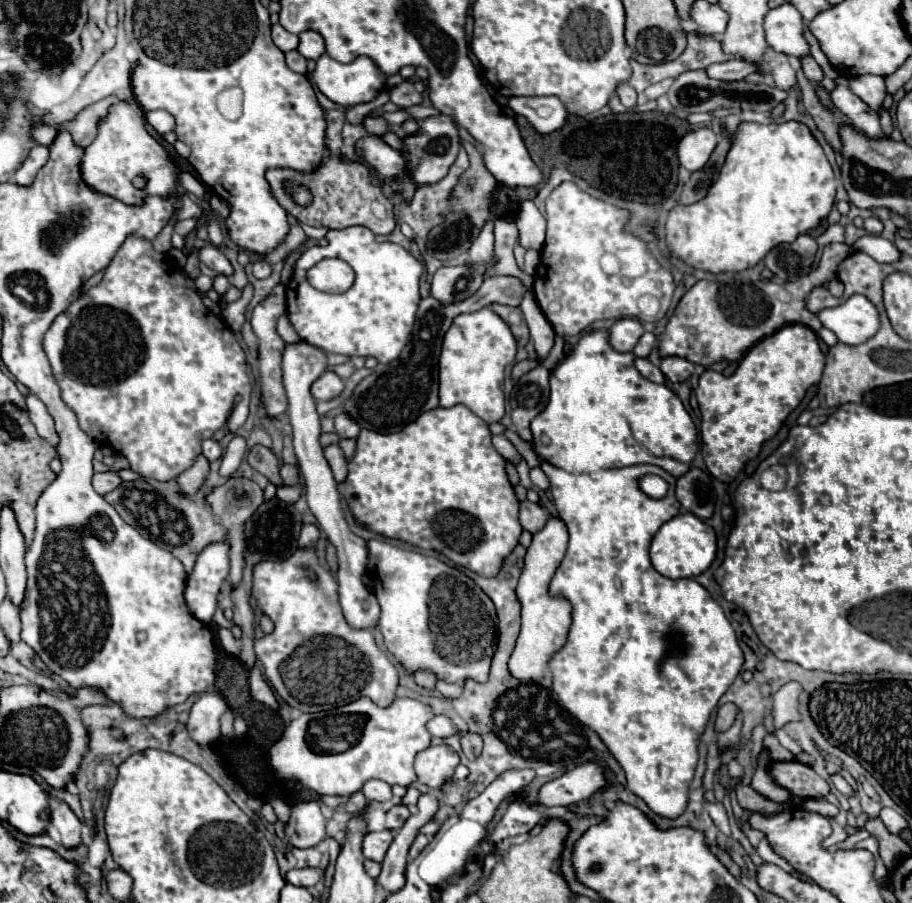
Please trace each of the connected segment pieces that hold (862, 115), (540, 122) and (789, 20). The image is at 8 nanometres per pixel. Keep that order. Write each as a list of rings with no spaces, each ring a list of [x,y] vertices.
[[[840,76],[836,80],[836,88],[832,90],[832,102],[834,106],[852,120],[852,124],[856,128],[860,128],[866,136],[870,138],[880,138],[882,136],[882,128],[880,128],[880,120],[878,120],[878,114],[864,102],[860,100],[856,94],[852,94],[848,90],[848,84],[846,84],[846,78]]]
[[[514,96],[510,108],[516,114],[526,116],[540,134],[550,134],[562,128],[568,116],[566,106],[556,96]]]
[[[788,2],[770,10],[764,18],[766,42],[782,54],[802,58],[810,54],[808,42],[804,40],[804,18],[802,14]]]

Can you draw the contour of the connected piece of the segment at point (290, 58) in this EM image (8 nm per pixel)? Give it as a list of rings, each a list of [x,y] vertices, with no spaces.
[[[292,50],[292,52],[286,54],[286,64],[294,72],[300,72],[300,74],[306,74],[308,72],[306,70],[306,60],[304,60],[304,56],[300,56],[298,50]]]

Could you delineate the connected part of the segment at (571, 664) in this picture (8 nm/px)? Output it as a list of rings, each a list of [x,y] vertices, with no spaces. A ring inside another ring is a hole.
[[[542,462],[540,468],[550,478],[558,516],[570,532],[568,552],[548,586],[552,598],[564,598],[572,604],[572,624],[566,644],[552,654],[548,664],[554,678],[554,692],[560,698],[558,704],[602,738],[624,768],[628,788],[636,796],[656,814],[676,818],[688,802],[688,786],[698,762],[698,738],[706,728],[710,712],[744,664],[736,632],[722,608],[696,580],[666,578],[650,564],[648,550],[654,534],[664,522],[680,514],[680,504],[674,496],[676,478],[672,474],[650,464],[578,476],[548,462]],[[648,474],[668,480],[668,496],[664,500],[652,500],[640,492],[640,476]]]

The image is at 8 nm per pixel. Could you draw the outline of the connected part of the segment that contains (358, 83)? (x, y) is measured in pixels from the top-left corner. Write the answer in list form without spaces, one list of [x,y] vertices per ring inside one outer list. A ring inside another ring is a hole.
[[[324,54],[316,60],[316,70],[310,76],[324,96],[328,96],[332,102],[346,108],[372,100],[384,88],[384,82],[386,82],[386,76],[376,68],[376,64],[364,56],[356,58],[352,64],[340,64],[338,60]]]

